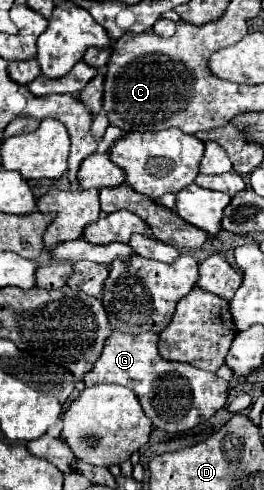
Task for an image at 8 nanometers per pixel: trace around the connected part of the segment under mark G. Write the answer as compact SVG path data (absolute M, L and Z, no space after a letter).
M112 332L104 342L104 352L94 368L82 378L86 386L120 384L136 392L152 426L162 432L184 432L214 416L228 398L230 384L216 378L214 372L198 370L190 364L168 362L158 354L158 334L122 334Z

